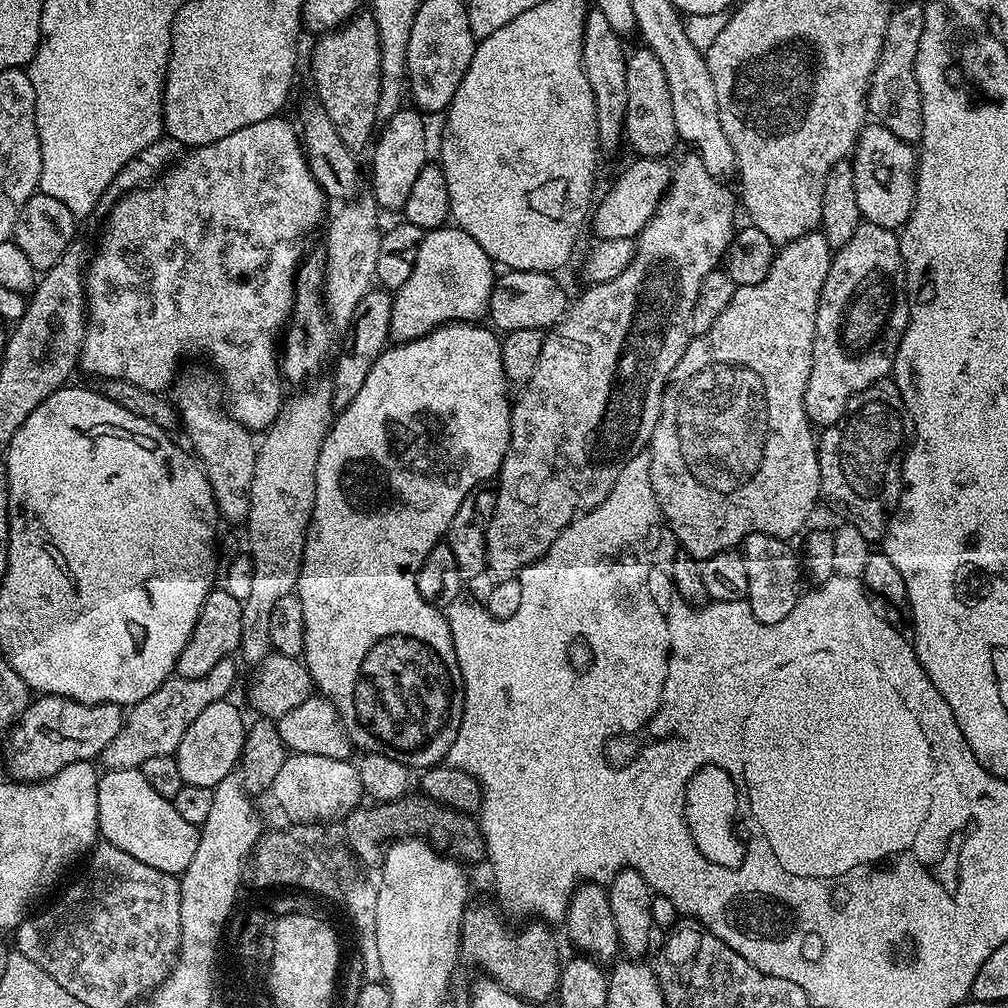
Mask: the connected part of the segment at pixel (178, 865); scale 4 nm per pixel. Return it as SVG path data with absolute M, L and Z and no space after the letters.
M110 768L99 773L98 826L99 835L118 850L126 850L130 858L173 874L182 874L190 866L200 841L199 827L180 817L172 801L157 794L138 768Z

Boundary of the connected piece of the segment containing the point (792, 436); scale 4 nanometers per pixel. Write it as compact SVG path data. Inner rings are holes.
M818 230L802 234L802 238L794 238L794 242L783 245L772 259L770 274L766 274L766 278L762 278L762 282L754 286L737 287L734 298L730 298L730 306L722 310L718 322L714 322L714 326L710 326L706 334L692 336L689 339L682 358L678 358L678 366L674 366L674 370L668 375L668 385L664 388L658 422L654 426L652 442L646 449L650 458L650 486L656 495L660 512L676 538L677 545L683 551L685 548L693 556L693 561L699 562L719 552L735 549L747 536L755 532L789 538L788 536L794 535L811 518L816 503L821 503L818 440L814 432L812 436L814 428L806 414L804 399L814 354L816 311L833 255L834 249Z

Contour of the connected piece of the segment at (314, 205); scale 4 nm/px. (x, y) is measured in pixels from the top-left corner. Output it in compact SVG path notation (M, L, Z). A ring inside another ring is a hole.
M277 114L262 122L254 122L254 126L242 126L242 130L234 130L234 134L218 138L218 142L210 142L201 148L185 151L185 156L173 168L166 169L153 184L126 193L109 210L108 221L104 224L104 237L101 238L96 253L91 253L84 273L88 327L84 330L80 351L78 368L81 373L89 372L90 375L96 376L95 378L125 380L134 386L142 386L142 390L163 393L171 389L177 379L176 363L183 352L205 352L221 372L219 375L226 389L226 407L237 422L249 432L260 434L276 421L286 396L278 359L278 337L292 314L292 298L296 294L296 270L306 255L304 243L308 240L308 232L314 231L320 223L321 227L326 220L326 197L310 170L301 137L293 121L291 124L282 117L283 115Z

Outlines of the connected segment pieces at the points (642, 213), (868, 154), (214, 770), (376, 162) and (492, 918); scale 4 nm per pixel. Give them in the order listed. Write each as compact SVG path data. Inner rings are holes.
M645 156L633 161L633 164L609 186L608 193L601 200L599 197L591 213L590 232L592 228L596 240L632 240L639 236L668 192L674 168L671 163L667 164L667 159Z
M865 123L856 146L850 153L854 170L854 195L858 197L858 210L867 223L899 230L910 218L916 201L916 165L918 152L909 141L899 140L886 126Z
M225 698L206 706L206 710L202 710L202 714L190 722L190 730L182 734L182 742L178 742L174 755L185 784L213 789L218 782L222 782L222 778L237 771L244 749L246 719L230 701Z
M401 106L392 117L383 121L375 137L374 147L371 149L373 152L370 194L385 213L399 213L403 210L410 189L418 178L418 170L422 170L424 165L429 163L428 132L424 129L423 119L425 120L425 117L415 107Z
M469 903L464 910L464 917L460 923L460 960L463 963L473 964L481 968L485 977L497 980L507 991L515 996L521 996L523 1000L539 1002L539 1000L551 1001L555 997L557 988L560 987L560 969L562 967L562 955L556 949L556 940L547 923L524 922L521 928L511 928L504 919L505 913L495 903L472 904Z

